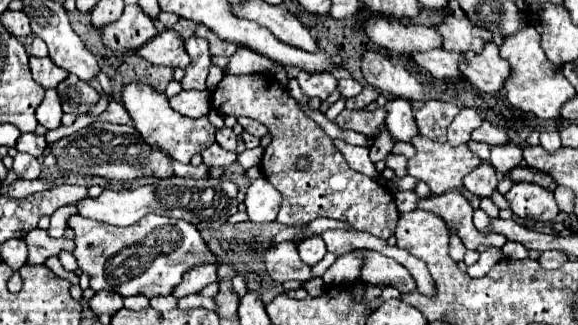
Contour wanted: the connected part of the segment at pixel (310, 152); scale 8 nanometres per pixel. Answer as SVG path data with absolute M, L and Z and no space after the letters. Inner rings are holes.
M261 73L224 75L220 87L216 91L212 91L212 107L216 111L218 111L218 99L220 99L220 111L224 115L233 115L237 118L240 116L252 117L252 119L256 119L256 121L260 121L260 123L264 123L268 127L270 145L268 145L268 149L264 149L264 155L262 155L262 173L284 197L280 213L278 213L278 223L282 223L282 225L304 225L304 223L310 223L316 217L330 217L330 219L346 221L354 229L368 231L368 233L372 233L372 235L376 235L380 239L388 239L390 235L394 235L400 213L396 209L392 191L388 191L376 179L370 179L370 177L364 179L362 173L352 171L348 167L348 163L344 161L342 153L332 145L332 139L310 117L304 115L304 111L300 109L296 99L288 95L286 87L278 85L274 79L270 81L266 75ZM300 157L310 159L310 165L306 169L296 167L296 161Z

